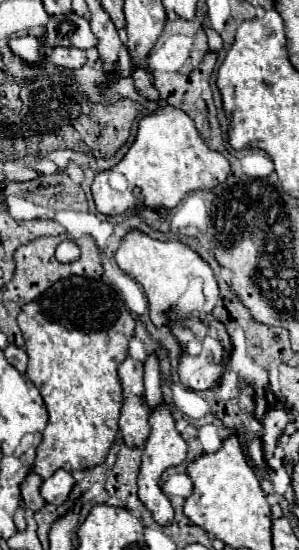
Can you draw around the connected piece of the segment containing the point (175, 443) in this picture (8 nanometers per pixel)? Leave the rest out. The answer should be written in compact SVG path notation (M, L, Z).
M166 404L158 406L152 414L150 414L150 438L144 446L144 454L142 454L142 466L138 472L138 498L142 500L142 504L152 512L152 518L162 524L162 526L170 526L174 520L174 510L172 504L168 500L168 496L162 492L160 488L160 476L164 474L164 470L168 470L170 466L178 466L184 462L186 458L186 442L184 438L176 432L174 428L174 418L170 414L170 408Z

